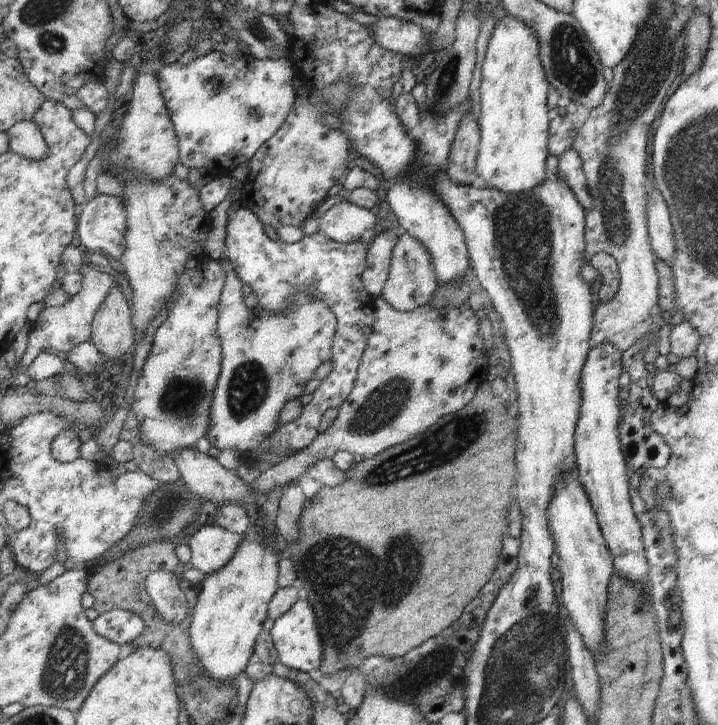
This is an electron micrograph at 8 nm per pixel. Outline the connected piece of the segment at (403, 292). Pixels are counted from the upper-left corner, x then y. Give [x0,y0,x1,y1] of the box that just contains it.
[383,231,443,311]

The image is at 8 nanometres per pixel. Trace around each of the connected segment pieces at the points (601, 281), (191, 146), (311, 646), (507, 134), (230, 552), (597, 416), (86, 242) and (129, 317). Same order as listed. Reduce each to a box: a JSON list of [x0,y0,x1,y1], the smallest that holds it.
[[588,251,621,303],[158,51,299,179],[271,595,325,674],[477,13,548,194],[187,524,245,575],[575,343,649,589],[80,192,129,260],[93,284,137,362]]

